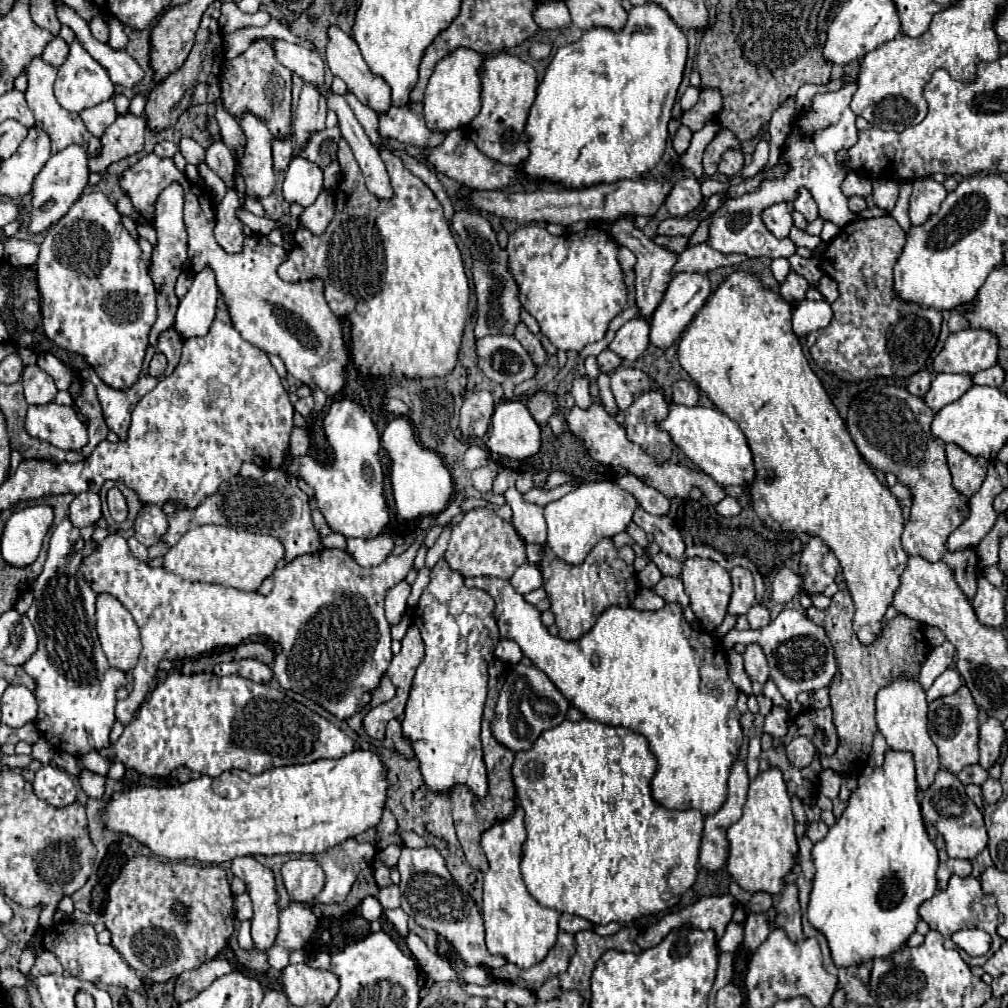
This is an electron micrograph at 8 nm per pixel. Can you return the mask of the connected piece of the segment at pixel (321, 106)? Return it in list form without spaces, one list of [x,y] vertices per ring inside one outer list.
[[[305,84],[301,90],[299,106],[295,110],[293,120],[293,140],[295,140],[295,156],[297,150],[301,150],[301,142],[313,134],[313,130],[325,128],[325,112],[327,112],[327,100],[319,92],[315,84]]]

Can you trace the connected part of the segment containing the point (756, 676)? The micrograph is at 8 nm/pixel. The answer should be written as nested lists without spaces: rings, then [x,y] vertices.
[[[749,644],[743,658],[745,658],[745,672],[749,680],[765,684],[769,680],[769,666],[767,666],[763,650],[757,644]]]

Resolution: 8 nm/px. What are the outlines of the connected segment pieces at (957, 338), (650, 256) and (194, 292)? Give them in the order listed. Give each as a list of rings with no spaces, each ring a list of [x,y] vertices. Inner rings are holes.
[[[967,328],[945,340],[943,350],[933,360],[933,370],[973,376],[997,364],[997,350],[999,344],[993,334]]]
[[[619,216],[617,220],[613,220],[611,224],[609,222],[599,222],[599,226],[603,230],[607,230],[615,242],[619,246],[625,246],[629,248],[635,258],[637,258],[637,264],[635,264],[635,288],[637,288],[637,306],[639,306],[639,316],[641,318],[647,318],[649,320],[649,314],[653,314],[653,310],[657,308],[657,302],[661,302],[661,294],[665,292],[665,282],[669,282],[671,278],[671,268],[673,264],[677,262],[677,254],[667,250],[667,248],[661,248],[657,246],[653,240],[649,240],[639,228],[635,228],[633,224],[633,216]]]
[[[203,270],[195,274],[193,286],[189,288],[187,296],[179,302],[175,330],[183,338],[205,336],[215,318],[217,298],[219,298],[219,290],[217,290],[213,272]]]

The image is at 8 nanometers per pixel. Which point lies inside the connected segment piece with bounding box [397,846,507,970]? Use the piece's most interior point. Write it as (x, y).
(426, 886)

